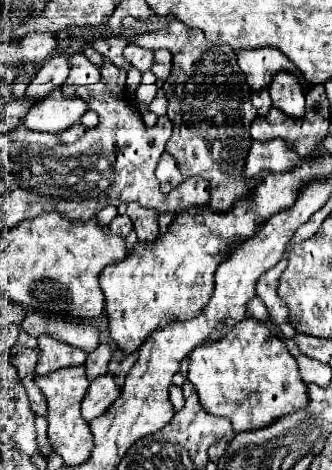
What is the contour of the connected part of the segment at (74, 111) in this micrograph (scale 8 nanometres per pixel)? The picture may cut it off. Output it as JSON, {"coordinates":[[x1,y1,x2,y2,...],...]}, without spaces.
{"coordinates":[[54,88,44,100,36,104,36,108,28,112,24,126,28,130,60,134,76,124,86,110,88,104,80,96,64,96,60,88]]}

